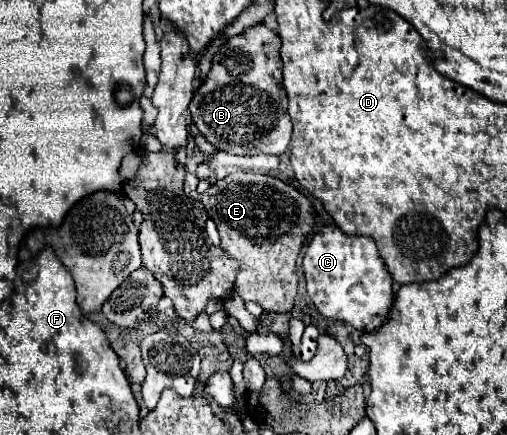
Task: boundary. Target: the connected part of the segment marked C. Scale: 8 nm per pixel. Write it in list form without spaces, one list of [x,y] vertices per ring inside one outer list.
[[[324,226],[312,236],[302,266],[308,296],[322,316],[330,320],[342,320],[364,332],[382,326],[394,300],[392,276],[384,270],[372,238],[348,236],[338,226]]]

